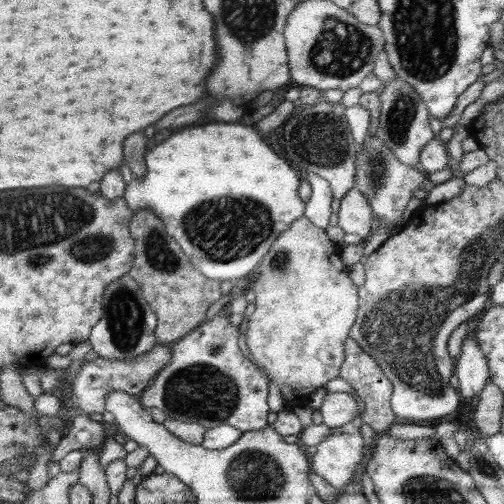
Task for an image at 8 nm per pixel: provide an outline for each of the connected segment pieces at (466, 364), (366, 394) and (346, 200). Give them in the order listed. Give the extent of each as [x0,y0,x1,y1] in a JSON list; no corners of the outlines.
[[453,328,490,406],[340,339,405,435],[337,187,372,239]]

